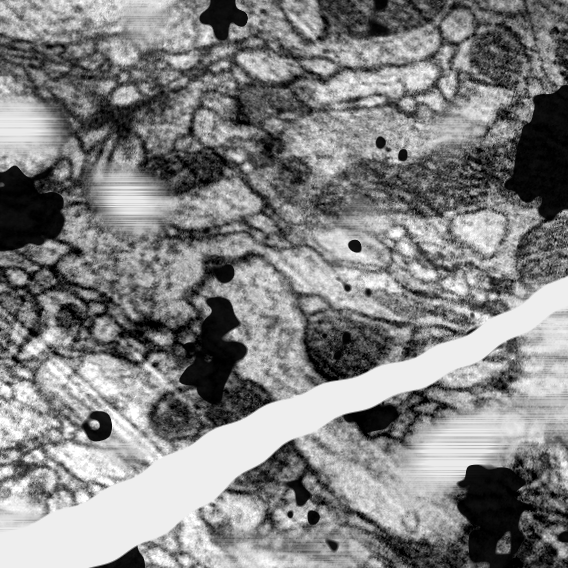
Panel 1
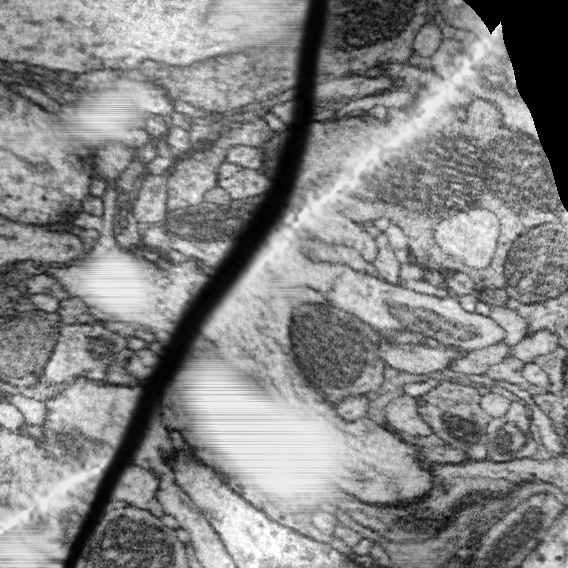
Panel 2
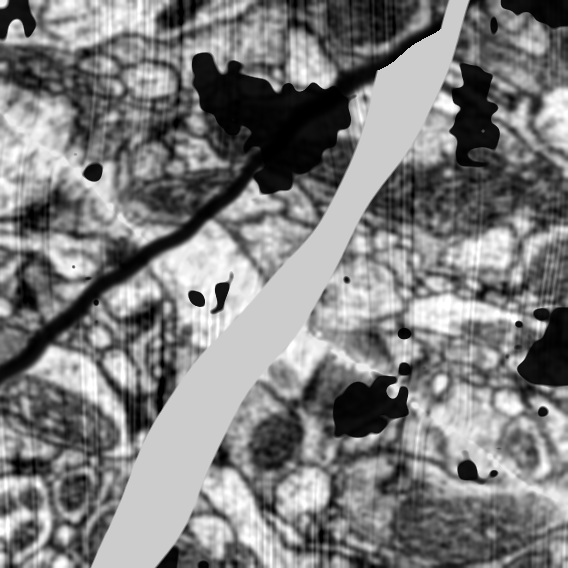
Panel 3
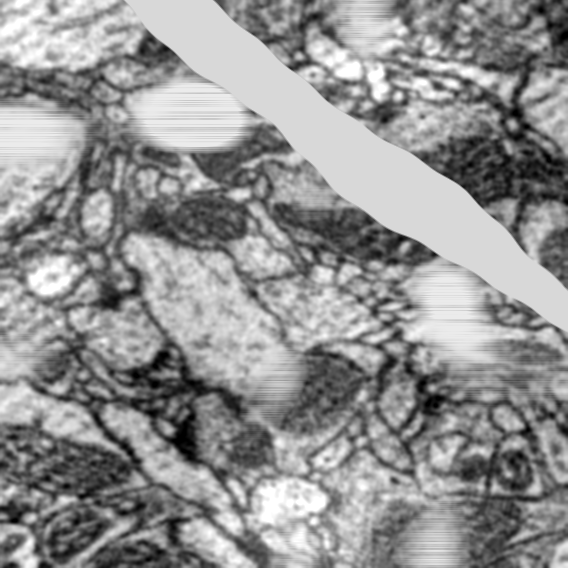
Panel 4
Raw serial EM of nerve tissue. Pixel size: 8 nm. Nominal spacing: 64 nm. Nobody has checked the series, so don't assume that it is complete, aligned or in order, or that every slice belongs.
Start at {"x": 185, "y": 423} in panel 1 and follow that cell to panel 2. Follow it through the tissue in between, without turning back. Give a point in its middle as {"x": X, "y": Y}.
{"x": 175, "y": 416}

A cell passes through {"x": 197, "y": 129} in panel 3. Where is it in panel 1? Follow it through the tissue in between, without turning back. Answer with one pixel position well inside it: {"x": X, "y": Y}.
{"x": 227, "y": 107}

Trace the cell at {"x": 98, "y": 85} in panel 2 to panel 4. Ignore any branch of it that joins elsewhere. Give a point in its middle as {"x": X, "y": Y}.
{"x": 105, "y": 94}

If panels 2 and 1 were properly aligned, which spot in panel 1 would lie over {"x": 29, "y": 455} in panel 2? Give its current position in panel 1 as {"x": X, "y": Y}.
{"x": 9, "y": 409}

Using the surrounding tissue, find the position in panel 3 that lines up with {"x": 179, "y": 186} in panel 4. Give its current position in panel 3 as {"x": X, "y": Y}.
{"x": 183, "y": 166}

